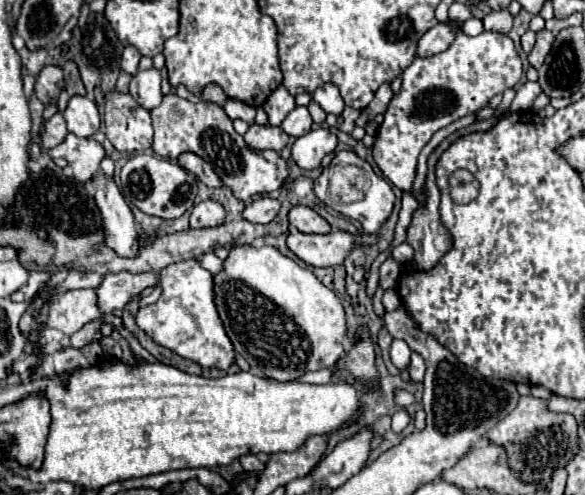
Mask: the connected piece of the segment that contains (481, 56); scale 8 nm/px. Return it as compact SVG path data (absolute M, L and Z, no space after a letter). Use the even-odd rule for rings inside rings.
M459 30L449 50L431 58L415 58L401 74L401 92L393 96L377 132L373 146L375 164L399 190L411 192L417 174L417 156L431 136L461 116L481 110L493 96L517 86L521 76L521 58L507 34L483 32L471 38Z

